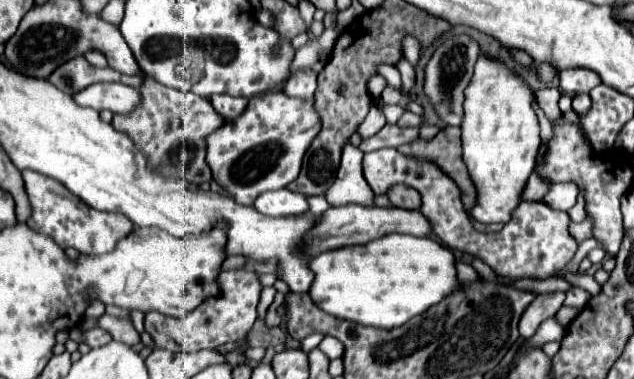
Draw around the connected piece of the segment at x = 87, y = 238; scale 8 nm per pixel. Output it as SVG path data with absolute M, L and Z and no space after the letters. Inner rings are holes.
M24 171L22 179L32 209L26 225L32 227L36 233L52 237L56 245L60 245L62 249L74 247L82 255L110 253L116 247L116 243L134 229L134 225L124 215L92 209L80 197L72 195L64 185L60 185L50 177L44 177L36 171Z

